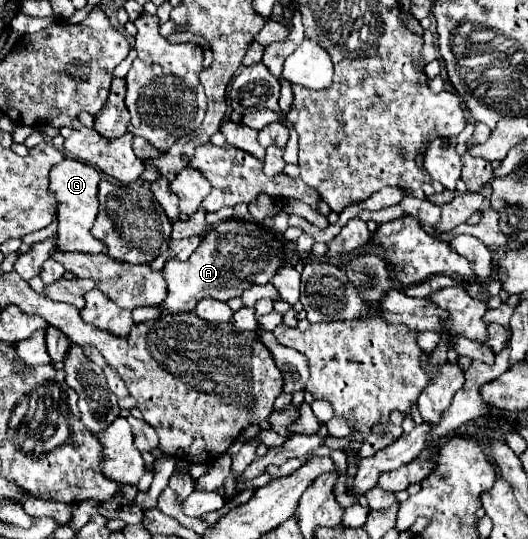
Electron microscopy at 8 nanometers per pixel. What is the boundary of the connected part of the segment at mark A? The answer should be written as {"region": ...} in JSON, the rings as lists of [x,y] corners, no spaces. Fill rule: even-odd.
{"region":[[[227,219],[209,229],[201,245],[193,251],[189,261],[169,259],[163,277],[167,281],[167,299],[161,309],[167,311],[193,311],[203,297],[229,301],[239,297],[251,285],[265,285],[285,261],[285,239],[271,231],[267,225],[249,219]]]}

